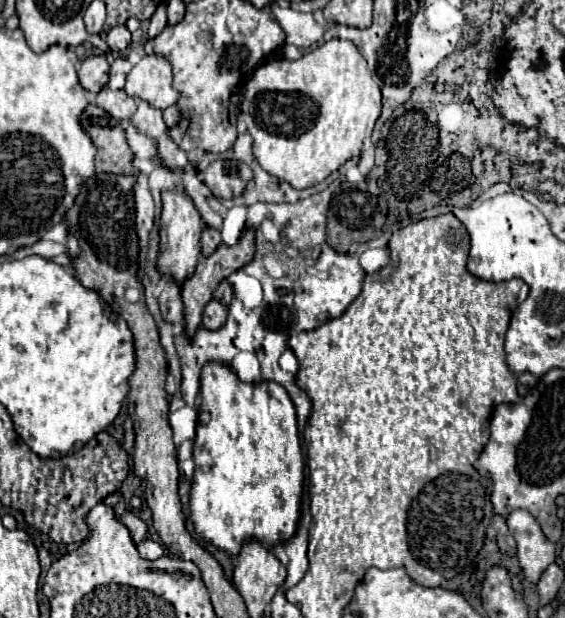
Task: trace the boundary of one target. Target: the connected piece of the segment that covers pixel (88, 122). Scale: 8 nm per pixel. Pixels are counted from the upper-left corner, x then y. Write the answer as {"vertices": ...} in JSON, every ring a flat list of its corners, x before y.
{"vertices":[[91,101,91,105,85,109,85,115,81,115,81,123,97,145,95,167,99,173,139,173,139,169,133,165,133,151,127,145,125,129,117,119]]}

